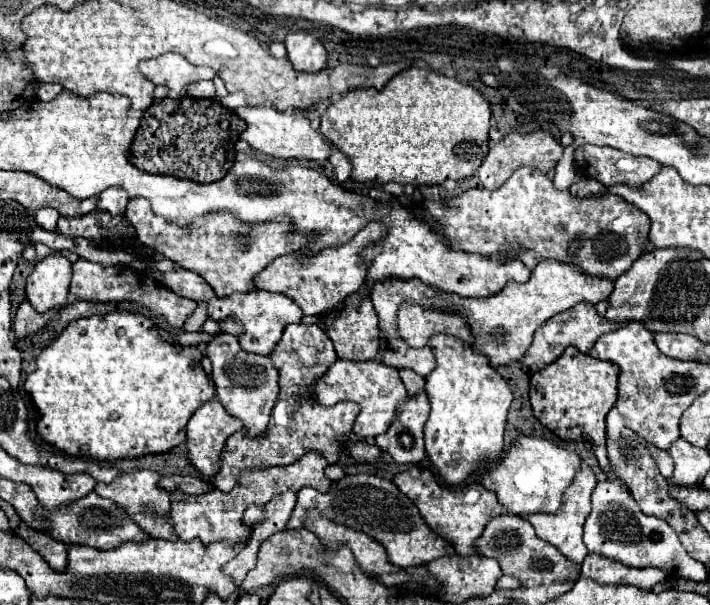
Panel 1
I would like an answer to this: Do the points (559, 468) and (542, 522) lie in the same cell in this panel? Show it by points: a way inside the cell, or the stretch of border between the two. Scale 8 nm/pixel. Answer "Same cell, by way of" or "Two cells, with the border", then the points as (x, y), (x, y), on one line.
Two cells, with the border (520, 516), (537, 512), (559, 512), (564, 493), (574, 480), (574, 475), (580, 470), (583, 461)

